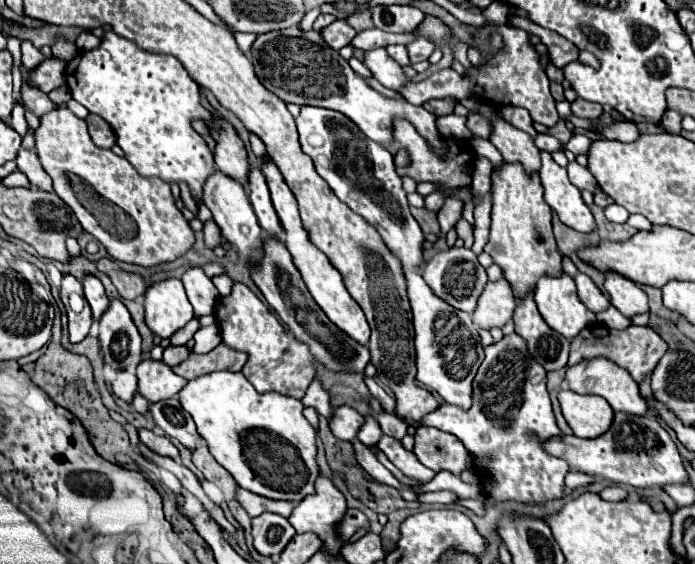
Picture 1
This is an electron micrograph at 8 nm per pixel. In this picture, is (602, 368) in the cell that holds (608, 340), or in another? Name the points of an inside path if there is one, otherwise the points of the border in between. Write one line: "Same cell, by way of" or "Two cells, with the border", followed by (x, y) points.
Two cells, with the border (568, 366), (577, 365), (581, 361), (603, 356), (619, 365), (619, 367), (627, 369), (631, 377), (639, 384)

